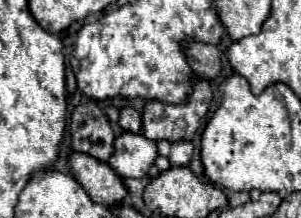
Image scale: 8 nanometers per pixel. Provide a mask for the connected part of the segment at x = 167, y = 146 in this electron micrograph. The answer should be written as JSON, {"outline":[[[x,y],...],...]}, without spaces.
{"outline":[[[156,141],[158,155],[164,155],[172,165],[188,165],[192,157],[190,141]]]}

